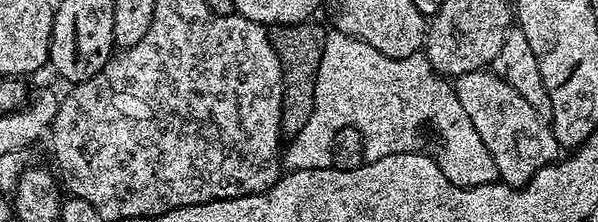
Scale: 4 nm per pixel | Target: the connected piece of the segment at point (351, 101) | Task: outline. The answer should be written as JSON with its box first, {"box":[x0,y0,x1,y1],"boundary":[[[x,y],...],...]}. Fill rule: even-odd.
{"box":[282,29,500,187],"boundary":[[[332,29],[324,36],[324,52],[314,89],[314,113],[310,113],[310,121],[302,125],[299,133],[287,140],[282,151],[283,166],[288,171],[331,167],[332,142],[336,133],[344,127],[355,127],[358,133],[362,133],[365,163],[407,151],[420,151],[424,143],[424,127],[429,127],[436,134],[434,158],[451,183],[459,187],[477,187],[495,183],[500,178],[494,157],[490,157],[490,149],[482,145],[478,129],[474,129],[470,117],[466,117],[466,109],[458,105],[455,86],[445,76],[436,73],[427,54],[417,53],[410,57],[391,59],[386,57],[386,53],[378,53],[374,45],[366,45],[366,41]]]}

